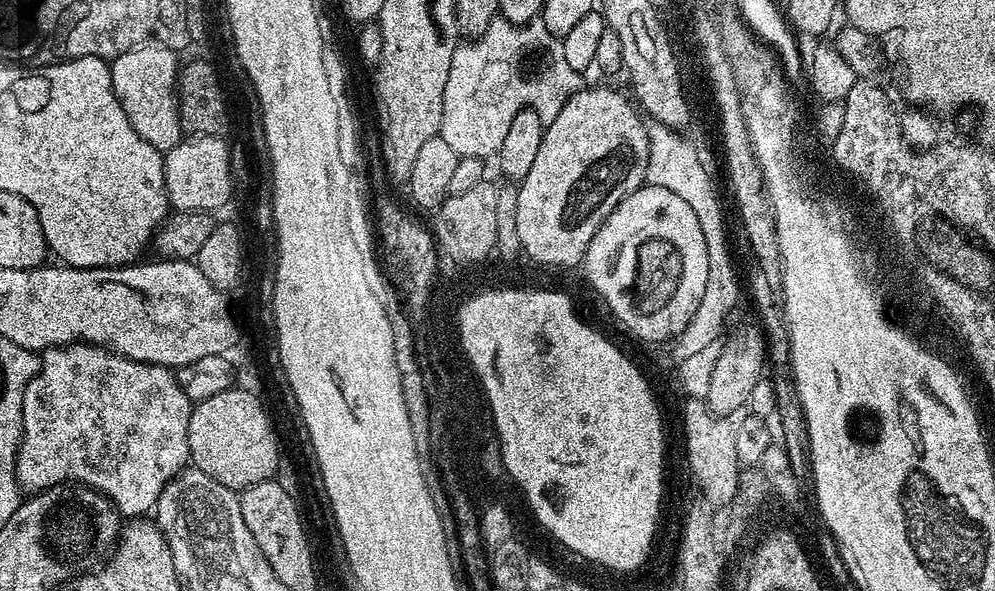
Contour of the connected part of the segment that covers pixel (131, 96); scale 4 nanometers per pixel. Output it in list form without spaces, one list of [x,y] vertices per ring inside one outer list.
[[[149,42],[115,57],[110,64],[112,89],[122,110],[126,110],[126,118],[130,118],[130,126],[134,126],[140,137],[150,142],[150,146],[154,146],[162,154],[167,154],[171,148],[178,146],[182,139],[180,106],[176,103],[176,56],[177,53],[165,44]]]

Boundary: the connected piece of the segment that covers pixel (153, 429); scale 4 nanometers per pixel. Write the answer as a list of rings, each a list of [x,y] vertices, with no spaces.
[[[77,342],[65,344],[58,348],[50,348],[43,353],[40,369],[24,391],[22,398],[22,426],[24,427],[24,439],[20,442],[20,449],[16,455],[16,480],[20,483],[25,493],[35,494],[53,488],[59,484],[87,484],[95,488],[97,492],[107,496],[112,505],[120,511],[121,517],[140,518],[151,513],[156,507],[162,490],[169,482],[179,476],[189,463],[189,451],[187,430],[190,427],[190,416],[194,402],[182,390],[182,386],[176,380],[176,373],[173,369],[163,368],[157,364],[143,364],[137,360],[131,360],[125,356],[119,356],[117,352],[111,351],[99,344],[86,344]]]

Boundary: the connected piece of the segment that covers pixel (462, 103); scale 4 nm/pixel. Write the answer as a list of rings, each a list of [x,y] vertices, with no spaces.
[[[503,18],[492,20],[481,36],[461,43],[450,58],[440,136],[460,157],[488,158],[499,153],[514,114],[522,109],[533,108],[545,125],[554,122],[566,99],[566,92],[560,89],[562,68],[558,63],[563,51],[563,39],[550,34],[543,19],[515,26]]]

